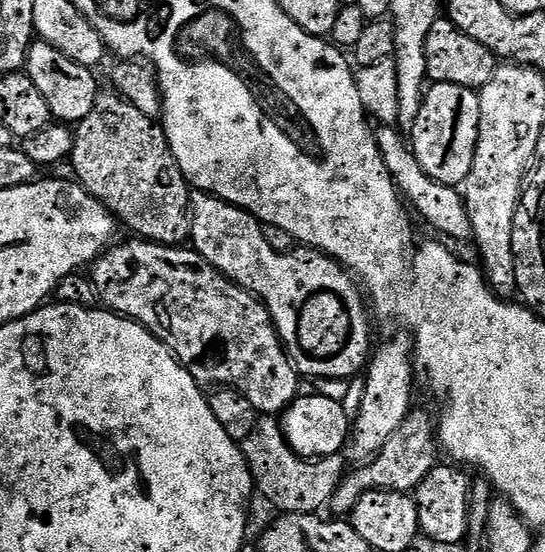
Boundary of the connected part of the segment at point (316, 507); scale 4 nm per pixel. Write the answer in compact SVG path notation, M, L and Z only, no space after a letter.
M266 415L255 424L252 435L248 435L240 445L246 456L246 464L254 477L257 492L263 493L283 514L321 512L330 502L330 497L345 474L345 456L342 453L319 459L307 459L295 453L282 434L279 422Z

